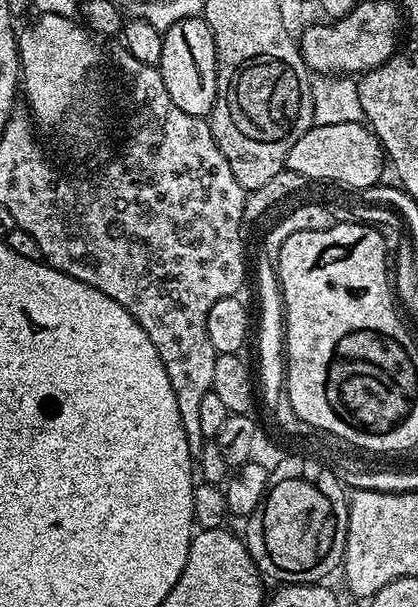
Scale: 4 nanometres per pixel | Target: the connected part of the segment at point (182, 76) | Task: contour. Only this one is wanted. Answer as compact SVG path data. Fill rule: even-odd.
M202 17L179 19L168 31L162 32L162 37L163 48L157 66L165 81L165 89L169 89L169 97L173 97L173 105L177 105L177 109L185 109L185 113L190 115L210 116L215 103L215 46L209 25Z

